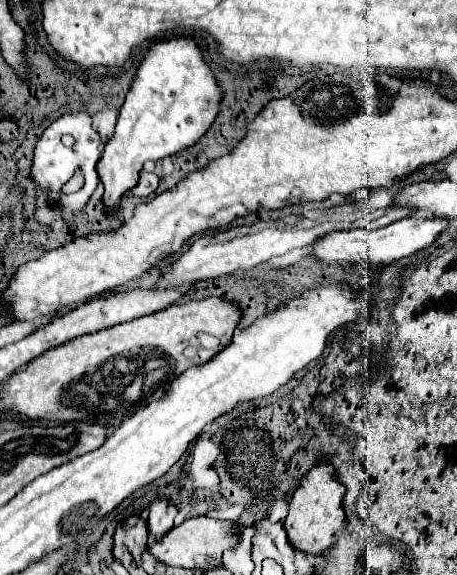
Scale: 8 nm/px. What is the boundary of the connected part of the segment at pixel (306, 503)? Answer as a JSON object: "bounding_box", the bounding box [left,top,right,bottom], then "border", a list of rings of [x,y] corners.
{"bounding_box":[285,463,347,557],"border":[[[319,463],[317,467],[313,467],[305,479],[301,481],[299,489],[295,491],[291,503],[289,503],[289,515],[285,521],[285,531],[289,537],[289,543],[313,557],[323,557],[347,531],[347,517],[345,511],[341,507],[343,499],[341,495],[345,495],[345,487],[341,483],[337,483],[333,479],[333,467],[327,463]]]}

